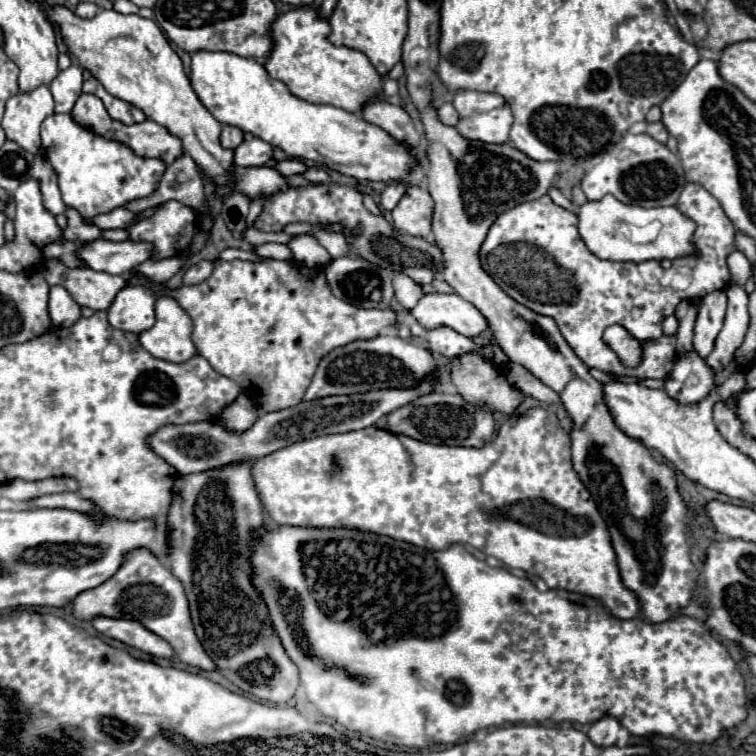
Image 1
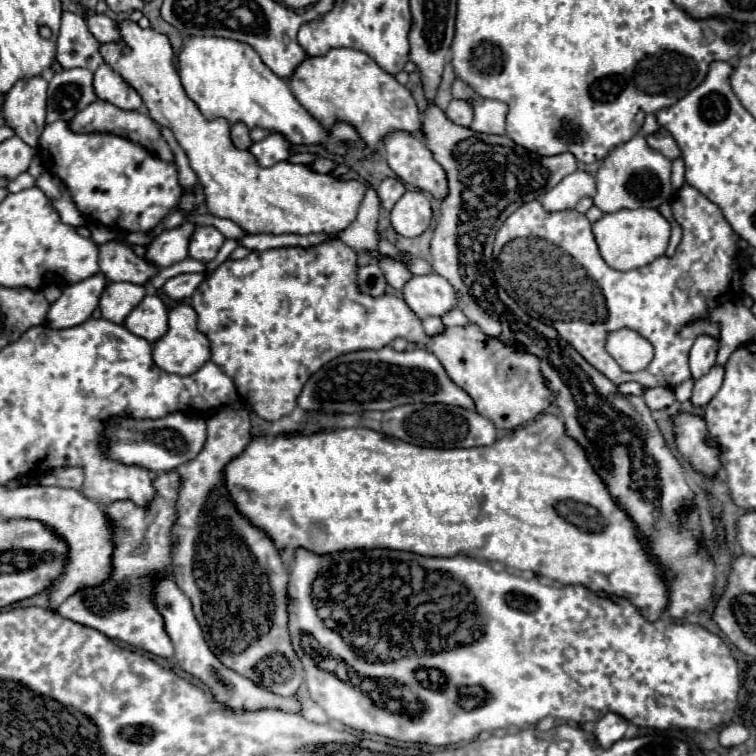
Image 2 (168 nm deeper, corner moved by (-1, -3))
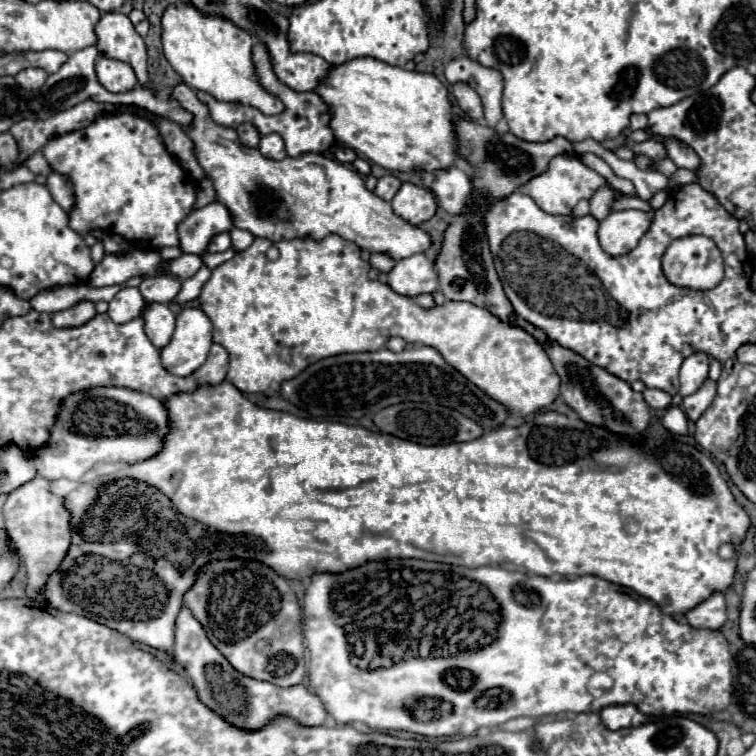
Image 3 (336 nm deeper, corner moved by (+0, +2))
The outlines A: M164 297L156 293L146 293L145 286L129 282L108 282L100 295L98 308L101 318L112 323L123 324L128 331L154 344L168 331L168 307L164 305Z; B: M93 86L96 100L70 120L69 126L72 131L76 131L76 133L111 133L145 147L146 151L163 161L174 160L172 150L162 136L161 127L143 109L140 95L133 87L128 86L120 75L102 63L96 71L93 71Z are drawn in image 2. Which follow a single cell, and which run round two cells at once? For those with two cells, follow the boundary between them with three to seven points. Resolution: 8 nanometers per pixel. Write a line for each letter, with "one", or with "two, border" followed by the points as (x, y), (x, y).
A: two, border (146, 293), (123, 319), (123, 323)
B: two, border (96, 98), (111, 102), (124, 110), (142, 109)

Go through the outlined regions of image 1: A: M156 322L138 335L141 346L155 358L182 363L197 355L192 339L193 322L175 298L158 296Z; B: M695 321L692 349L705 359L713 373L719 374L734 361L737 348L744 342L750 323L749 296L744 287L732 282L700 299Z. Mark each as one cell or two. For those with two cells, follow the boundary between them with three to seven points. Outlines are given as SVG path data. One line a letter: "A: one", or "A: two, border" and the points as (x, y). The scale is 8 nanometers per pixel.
A: one
B: two, border (723, 287), (727, 299), (723, 325), (716, 335), (713, 348), (705, 359)

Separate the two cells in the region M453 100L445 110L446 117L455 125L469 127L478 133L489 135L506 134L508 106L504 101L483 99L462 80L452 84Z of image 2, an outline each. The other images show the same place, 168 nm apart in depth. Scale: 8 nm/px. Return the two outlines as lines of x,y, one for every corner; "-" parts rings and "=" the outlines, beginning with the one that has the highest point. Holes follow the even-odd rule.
457,78
452,84
452,95
453,98
470,103
473,110
473,119
469,129
489,135
506,134
506,116
509,110
507,103
483,99
466,83
=
453,98
445,110
446,117
455,125
469,127
473,119
473,110
470,103

